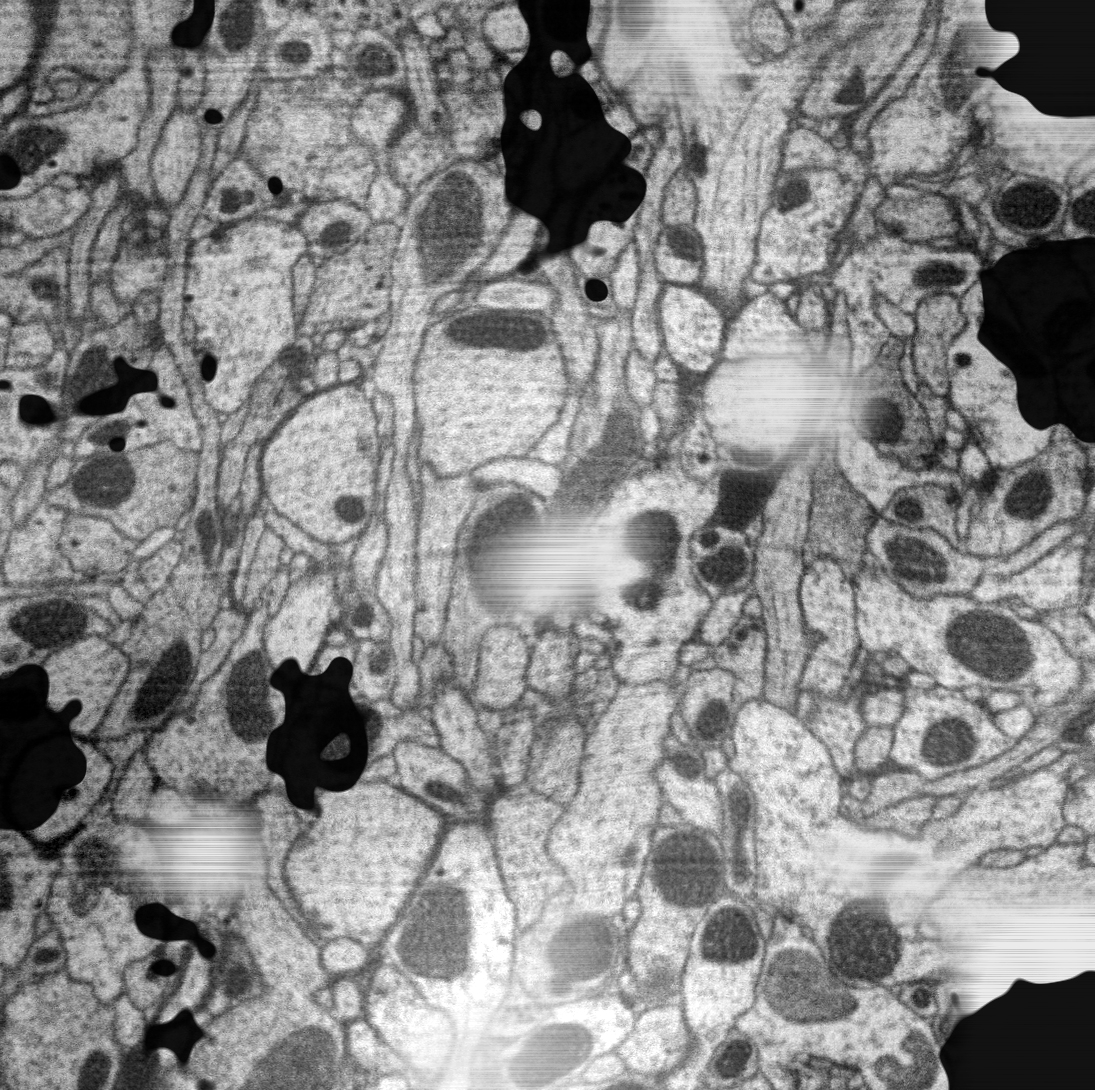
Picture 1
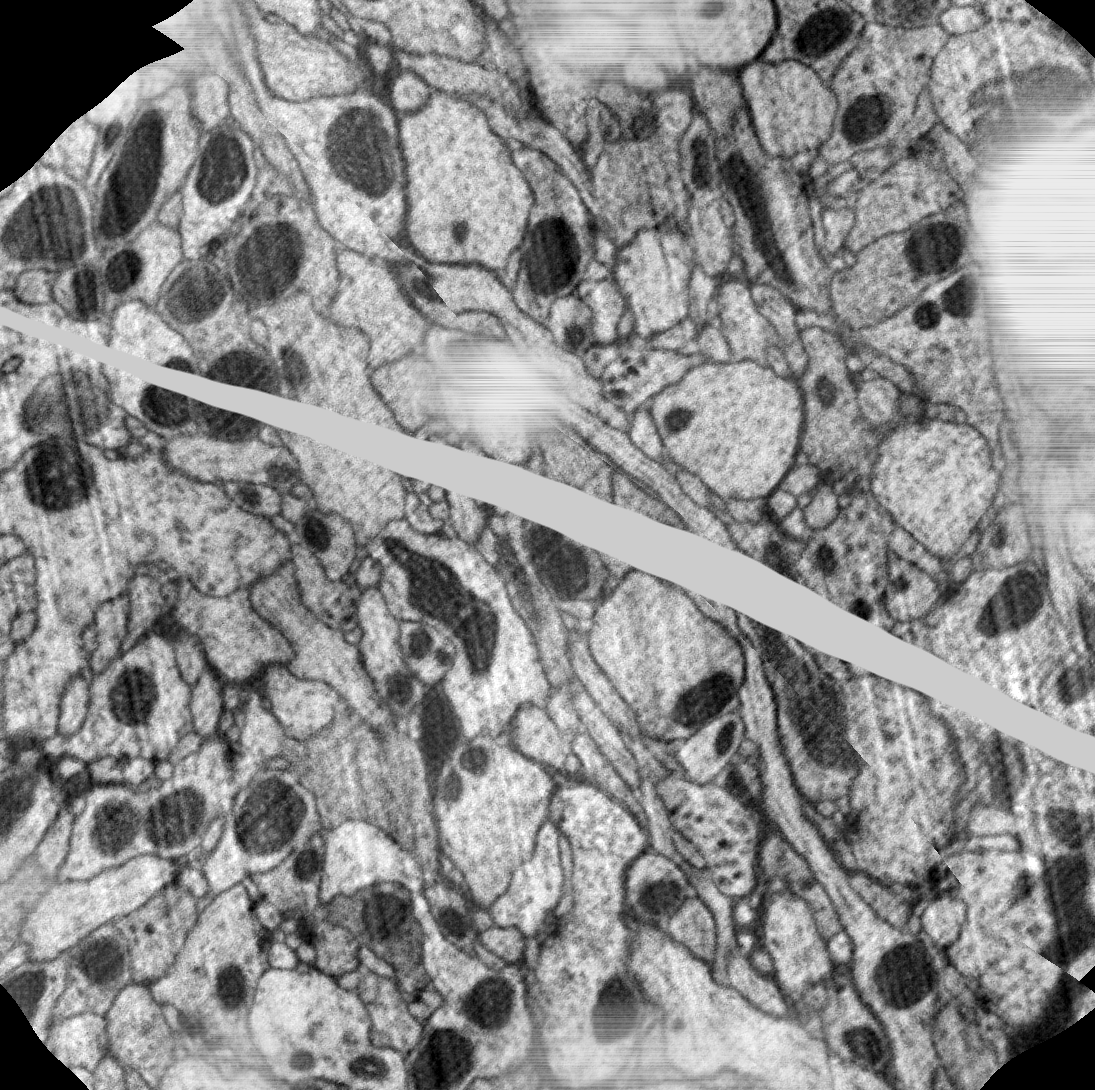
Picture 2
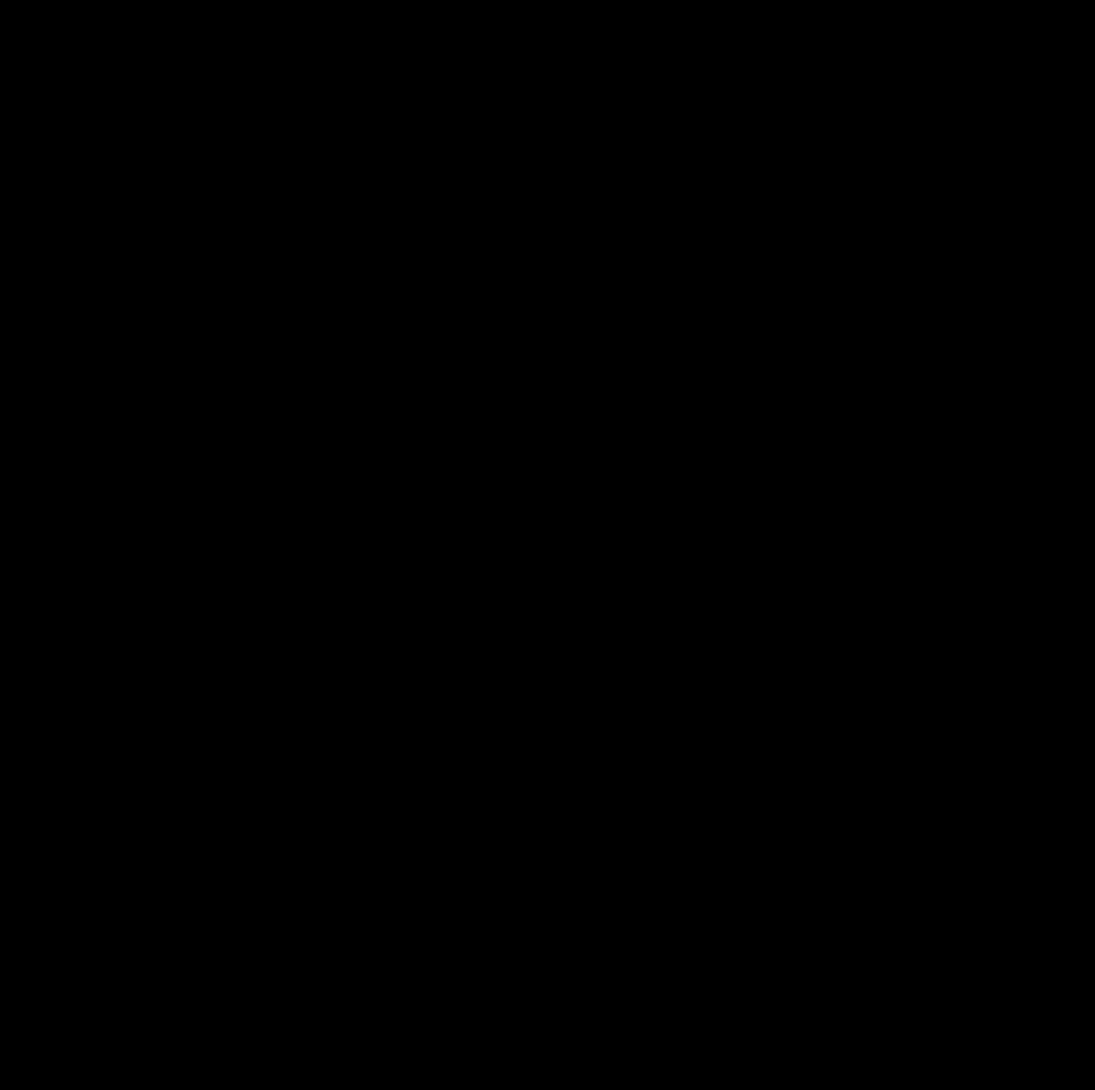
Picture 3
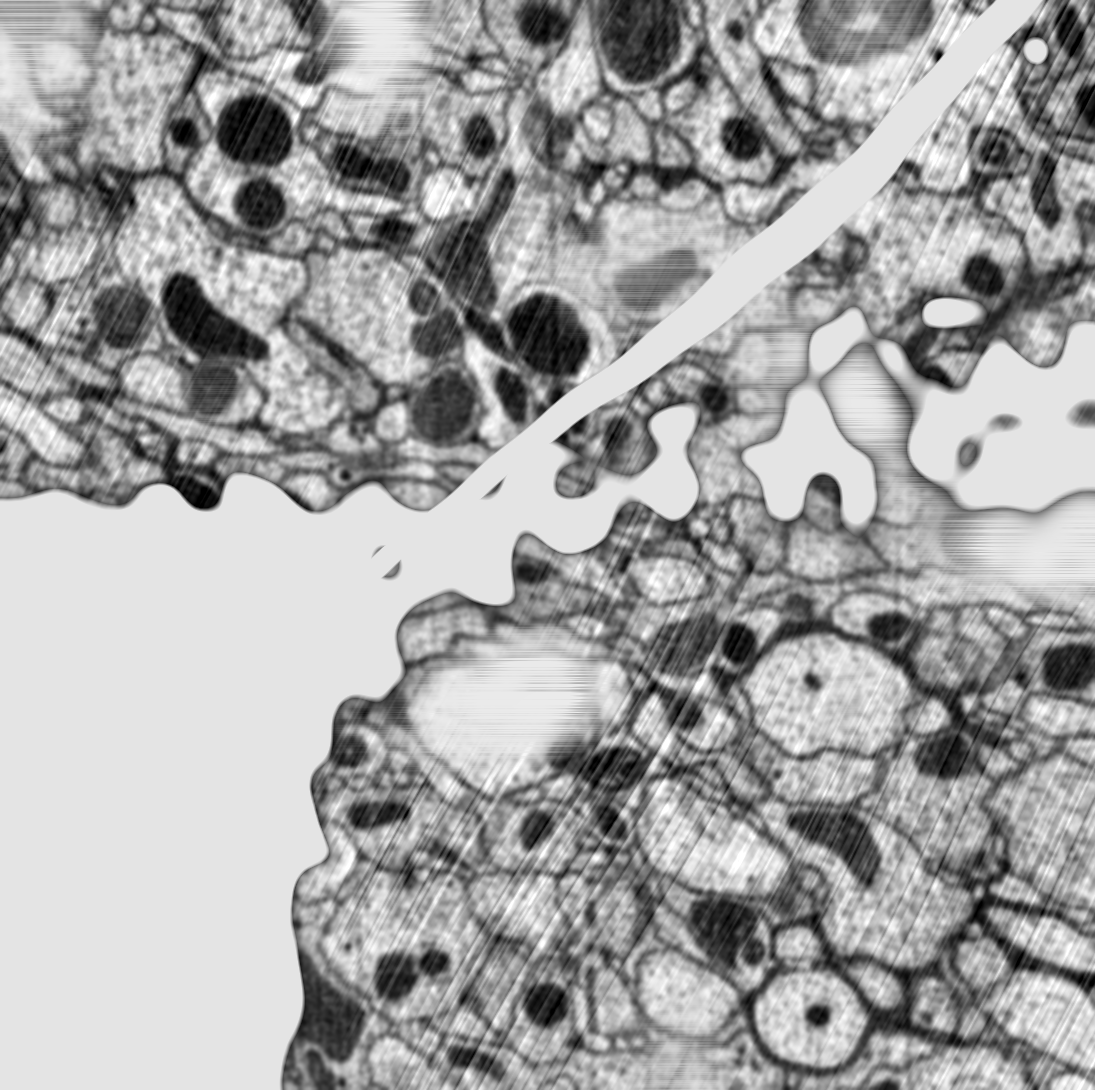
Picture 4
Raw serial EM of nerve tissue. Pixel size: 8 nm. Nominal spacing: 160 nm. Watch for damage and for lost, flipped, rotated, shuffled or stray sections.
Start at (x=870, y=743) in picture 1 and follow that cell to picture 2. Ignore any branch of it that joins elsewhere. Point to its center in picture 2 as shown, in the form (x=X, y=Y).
(x=189, y=659)

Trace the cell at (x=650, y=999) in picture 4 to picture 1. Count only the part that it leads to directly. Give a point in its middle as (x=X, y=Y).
(x=82, y=679)

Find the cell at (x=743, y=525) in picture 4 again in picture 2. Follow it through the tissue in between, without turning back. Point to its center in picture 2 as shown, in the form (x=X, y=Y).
(x=409, y=387)

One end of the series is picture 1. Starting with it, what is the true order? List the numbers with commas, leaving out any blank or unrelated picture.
1, 2, 4

